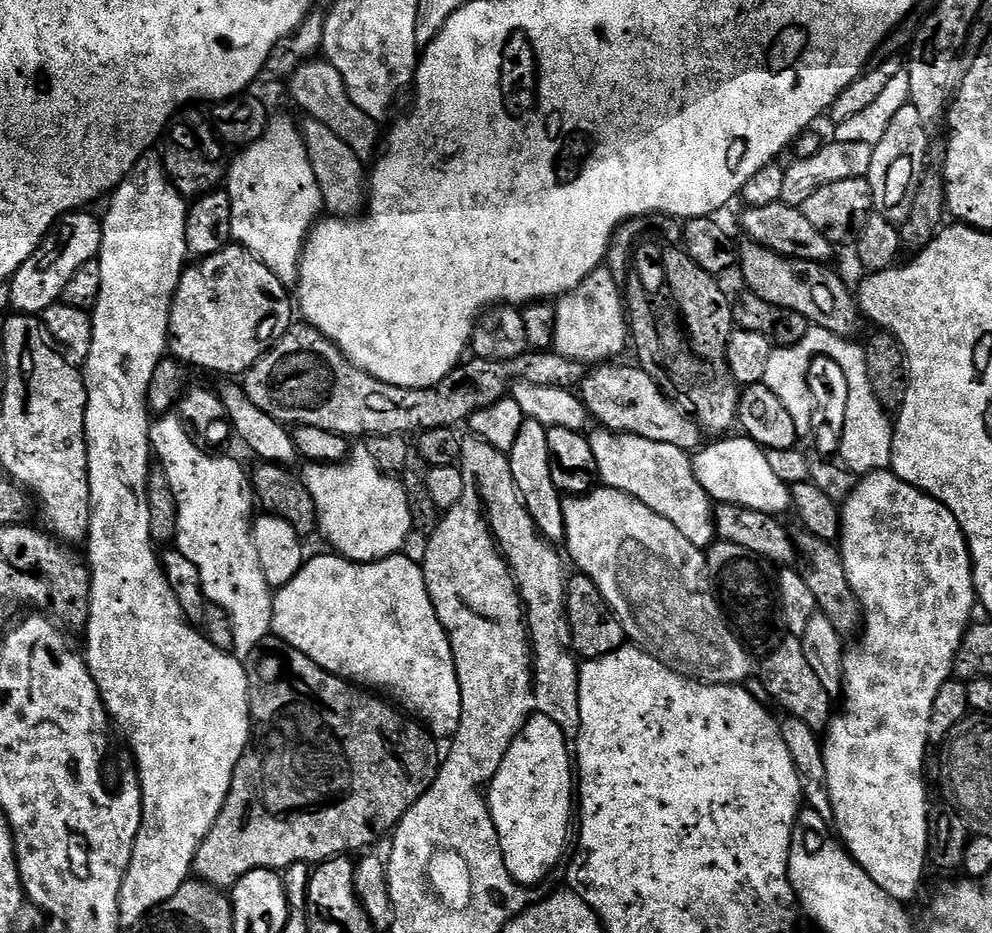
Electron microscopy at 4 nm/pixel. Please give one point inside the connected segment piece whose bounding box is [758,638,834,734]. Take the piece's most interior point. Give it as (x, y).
(786, 675)

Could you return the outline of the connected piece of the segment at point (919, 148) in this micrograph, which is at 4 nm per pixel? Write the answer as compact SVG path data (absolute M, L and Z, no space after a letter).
M907 104L894 114L886 134L877 144L872 145L872 157L870 158L870 170L867 174L868 185L872 191L872 207L875 215L886 218L897 226L904 223L910 214L910 206L914 206L914 192L918 183L918 171L916 164L924 160L923 152L928 148L929 125L922 122L918 110Z

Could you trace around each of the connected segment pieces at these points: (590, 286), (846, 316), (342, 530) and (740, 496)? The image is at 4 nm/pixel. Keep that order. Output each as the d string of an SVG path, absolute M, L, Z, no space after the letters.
M601 266L591 272L572 292L559 297L556 304L555 351L566 358L589 362L608 362L624 347L629 347L629 317L626 315L625 297L621 285Z
M744 242L738 248L738 272L744 275L744 288L755 294L758 298L770 302L774 306L782 306L786 310L794 310L794 314L802 314L809 325L830 330L830 334L845 338L856 338L860 328L856 325L858 305L853 289L844 285L844 280L836 272L831 272L828 266L816 264L813 260L792 260L789 256L778 254L774 250L764 248L760 244Z
M367 446L353 447L347 460L339 464L303 465L302 479L306 490L310 490L310 498L314 498L316 518L319 531L324 531L326 539L333 544L335 551L345 560L354 560L357 564L373 564L375 560L384 560L387 556L395 556L405 551L404 543L408 535L414 532L408 495L403 483L395 475L383 472L370 458Z
M732 434L727 438L713 440L716 440L713 444L705 443L692 456L694 478L698 478L702 490L706 490L706 494L713 501L721 504L741 504L750 510L773 514L789 511L789 485L771 470L765 449L759 448L743 434Z

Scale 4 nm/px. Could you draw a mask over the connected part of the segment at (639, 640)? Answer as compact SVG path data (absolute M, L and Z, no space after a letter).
M596 486L584 495L569 495L564 500L564 540L566 545L568 544L568 552L572 555L573 562L580 567L577 569L583 575L591 578L598 586L598 590L602 590L602 598L606 598L606 602L612 608L612 613L622 622L625 637L635 647L644 649L656 660L661 660L666 667L673 668L675 672L688 677L689 680L698 680L702 684L734 684L740 686L745 683L744 679L751 672L753 675L754 664L752 668L751 660L753 657L750 655L743 639L734 631L733 625L730 623L717 593L710 587L707 555L701 548L694 546L694 542L690 542L690 538L684 537L678 531L678 526L674 526L674 522L662 518L662 514L654 514L654 510L650 510L650 506L642 506L642 502L638 502L630 494L622 494L613 488Z

